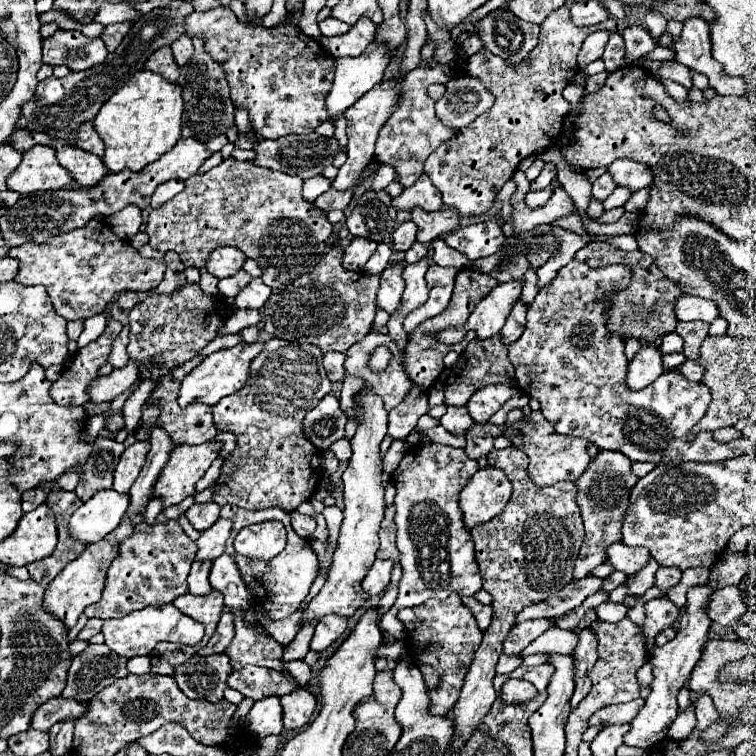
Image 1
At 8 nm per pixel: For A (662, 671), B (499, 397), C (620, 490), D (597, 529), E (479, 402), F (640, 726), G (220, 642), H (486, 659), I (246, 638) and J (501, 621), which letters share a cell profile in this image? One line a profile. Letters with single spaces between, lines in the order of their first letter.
A F
B E
C D
G
H J
I

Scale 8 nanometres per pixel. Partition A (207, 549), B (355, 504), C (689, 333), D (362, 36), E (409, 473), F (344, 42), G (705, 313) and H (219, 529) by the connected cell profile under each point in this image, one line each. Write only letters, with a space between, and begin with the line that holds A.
A H
B
C
D F
E
G

